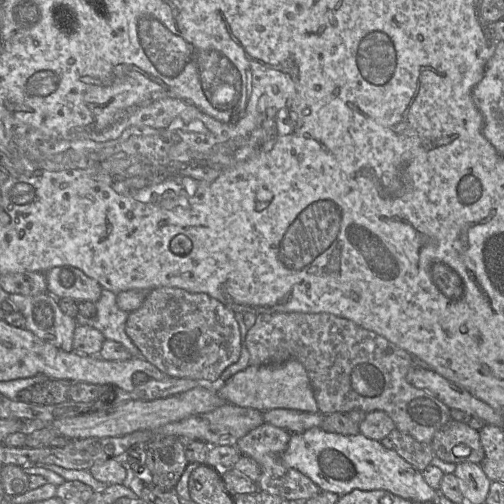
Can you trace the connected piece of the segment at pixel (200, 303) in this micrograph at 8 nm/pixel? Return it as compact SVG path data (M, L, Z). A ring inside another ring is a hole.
M180 288L151 290L141 306L129 313L126 333L149 363L173 378L216 381L241 354L240 328L235 312L206 293L191 293Z

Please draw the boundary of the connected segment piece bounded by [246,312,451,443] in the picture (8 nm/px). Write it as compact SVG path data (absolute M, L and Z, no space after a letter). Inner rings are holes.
M291 312L291 313L273 313L273 314L258 314L256 322L248 330L246 337L247 349L250 355L249 364L251 365L279 365L289 360L299 361L307 371L314 396L319 408L320 413L327 415L334 412L341 412L347 414L351 410L362 410L364 412L373 412L376 410L386 412L390 418L393 420L395 427L416 439L419 442L431 443L434 435L443 428L450 420L450 408L448 408L444 403L439 401L433 395L427 393L423 389L419 389L411 385L407 379L406 375L408 370L415 366L414 356L397 345L393 344L385 337L365 329L353 321L342 318L330 313L303 313L303 312Z

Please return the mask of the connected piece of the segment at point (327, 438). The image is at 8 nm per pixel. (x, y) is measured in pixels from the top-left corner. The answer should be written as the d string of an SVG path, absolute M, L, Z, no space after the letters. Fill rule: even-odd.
M313 427L302 433L292 433L281 454L282 464L309 477L321 490L344 496L355 489L364 491L386 490L414 502L433 502L437 490L425 481L422 472L413 467L394 450L385 448L380 441L358 433L342 435Z

